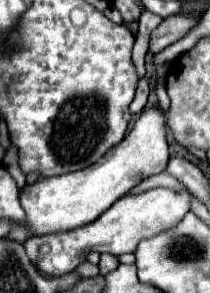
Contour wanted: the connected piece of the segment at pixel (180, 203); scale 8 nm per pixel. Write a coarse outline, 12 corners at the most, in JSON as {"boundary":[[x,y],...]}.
{"boundary":[[188,191],[120,197],[74,231],[22,245],[42,275],[82,265],[90,251],[134,253],[138,241],[190,211]]}

